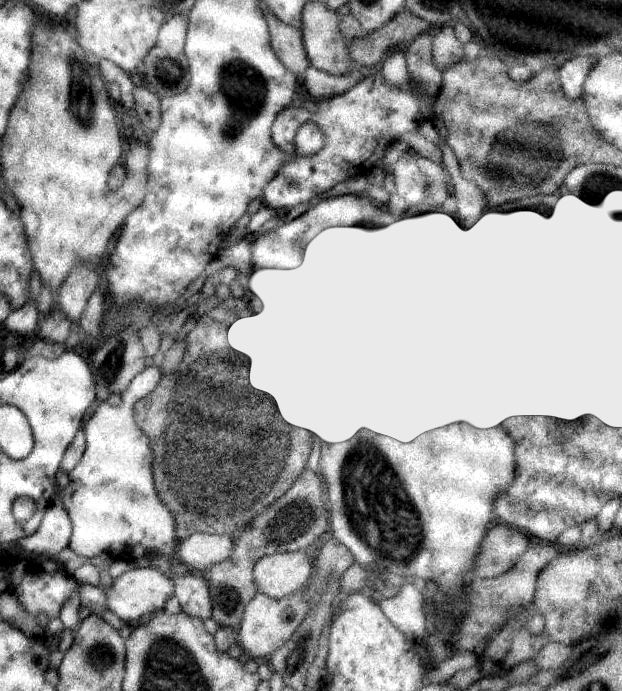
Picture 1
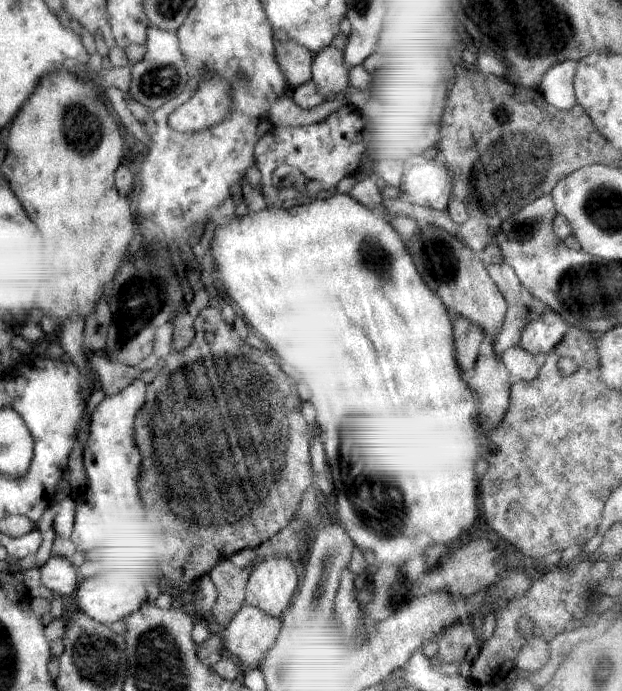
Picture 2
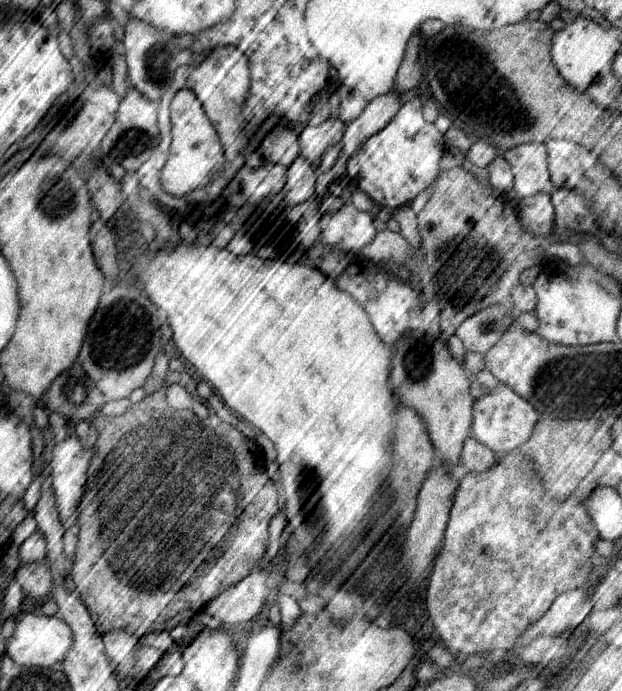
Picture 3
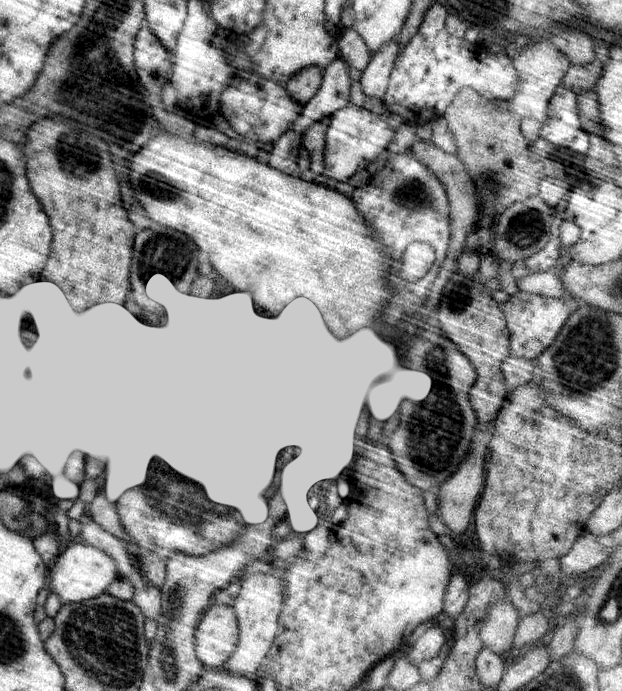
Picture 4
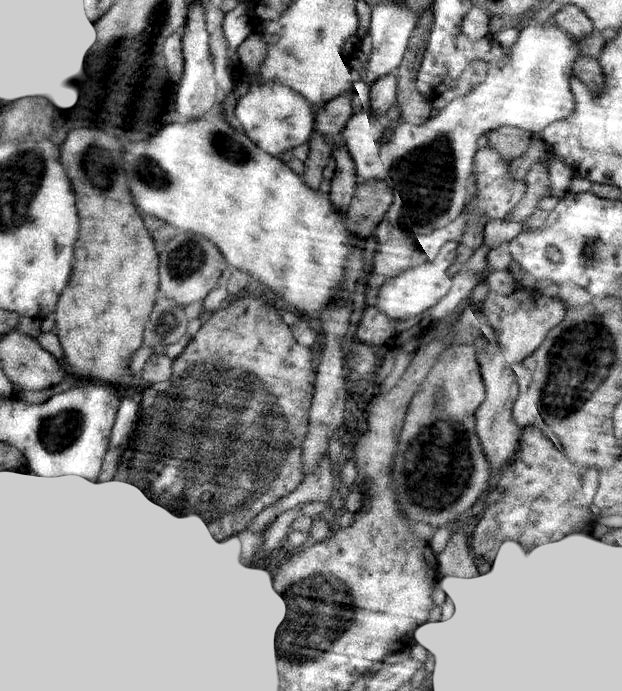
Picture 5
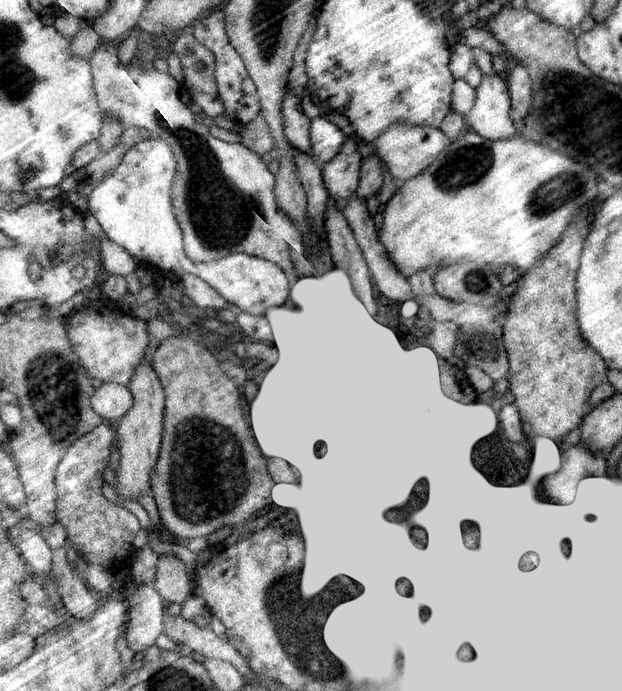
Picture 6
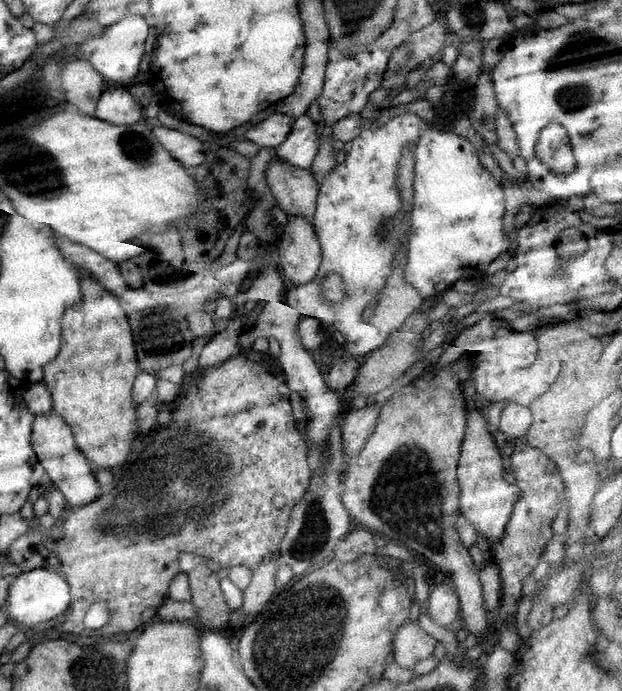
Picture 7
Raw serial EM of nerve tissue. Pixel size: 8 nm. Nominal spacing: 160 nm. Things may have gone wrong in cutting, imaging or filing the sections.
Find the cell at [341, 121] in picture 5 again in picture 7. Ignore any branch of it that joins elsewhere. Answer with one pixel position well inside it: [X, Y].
[295, 190]

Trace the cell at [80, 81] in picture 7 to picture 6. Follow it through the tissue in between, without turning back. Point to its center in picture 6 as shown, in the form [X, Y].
[520, 86]

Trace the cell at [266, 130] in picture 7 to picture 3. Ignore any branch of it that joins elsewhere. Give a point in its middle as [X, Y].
[349, 229]

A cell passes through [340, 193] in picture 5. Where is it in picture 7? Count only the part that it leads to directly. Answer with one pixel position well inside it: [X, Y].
[316, 522]

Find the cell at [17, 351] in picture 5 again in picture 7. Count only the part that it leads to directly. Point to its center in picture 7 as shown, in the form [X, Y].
[51, 439]

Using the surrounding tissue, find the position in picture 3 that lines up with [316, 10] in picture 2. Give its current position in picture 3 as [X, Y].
[309, 77]

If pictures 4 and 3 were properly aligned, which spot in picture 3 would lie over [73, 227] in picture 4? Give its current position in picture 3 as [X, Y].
[36, 293]

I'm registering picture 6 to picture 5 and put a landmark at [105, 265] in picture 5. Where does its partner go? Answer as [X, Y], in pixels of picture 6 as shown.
[558, 300]

